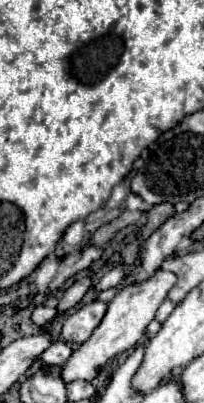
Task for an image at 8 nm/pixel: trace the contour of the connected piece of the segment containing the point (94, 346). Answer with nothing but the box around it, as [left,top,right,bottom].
[58,271,176,385]

